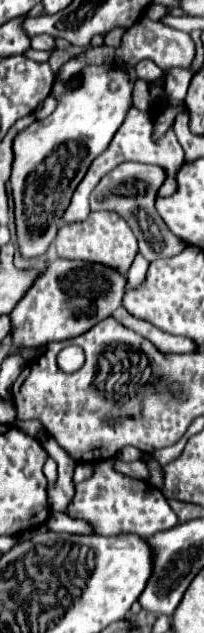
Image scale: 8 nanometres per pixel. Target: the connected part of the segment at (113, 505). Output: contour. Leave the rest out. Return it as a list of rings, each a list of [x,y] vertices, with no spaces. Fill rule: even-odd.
[[[101,460],[95,464],[91,478],[75,484],[75,498],[67,508],[67,514],[73,518],[83,518],[97,528],[101,536],[115,536],[133,532],[141,538],[147,538],[155,532],[169,530],[177,524],[175,512],[169,508],[163,492],[151,486],[145,480],[133,480],[129,476],[119,476],[113,468],[115,460]]]

